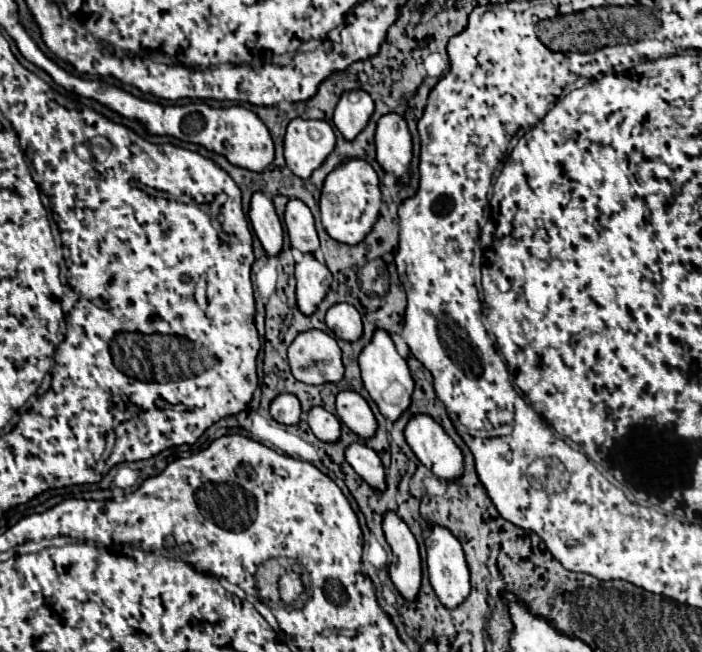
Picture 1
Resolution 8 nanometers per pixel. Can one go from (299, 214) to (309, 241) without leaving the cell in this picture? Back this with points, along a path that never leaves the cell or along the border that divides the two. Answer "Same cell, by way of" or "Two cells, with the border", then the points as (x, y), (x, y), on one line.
Same cell, by way of (309, 228)

